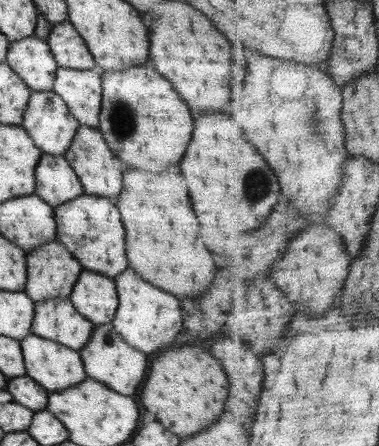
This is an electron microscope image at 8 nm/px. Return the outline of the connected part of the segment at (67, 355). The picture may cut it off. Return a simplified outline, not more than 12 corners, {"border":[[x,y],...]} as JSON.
{"border":[[33,334],[25,374],[45,390],[86,379],[77,351]]}

